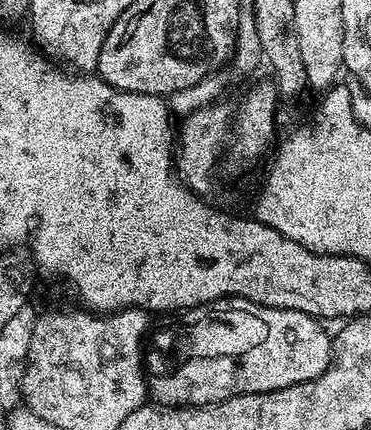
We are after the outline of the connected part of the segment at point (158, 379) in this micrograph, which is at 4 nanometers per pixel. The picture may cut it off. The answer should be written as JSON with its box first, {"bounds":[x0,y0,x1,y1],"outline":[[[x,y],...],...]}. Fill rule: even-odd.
{"bounds":[142,308,333,408],"outline":[[[264,308],[262,309],[262,328],[260,328],[260,340],[248,344],[242,350],[236,350],[236,354],[244,354],[240,362],[232,360],[198,360],[188,366],[166,366],[162,368],[160,362],[168,362],[168,326],[160,326],[155,329],[160,336],[160,342],[150,342],[142,356],[142,368],[146,373],[146,392],[152,396],[157,405],[168,408],[205,408],[207,404],[221,404],[235,396],[245,396],[255,392],[273,392],[289,388],[295,384],[301,384],[307,380],[313,380],[328,368],[332,360],[333,337],[324,333],[325,325],[317,317],[307,316],[304,312],[290,310],[289,308]],[[166,350],[166,360],[160,360],[160,354]]]}

